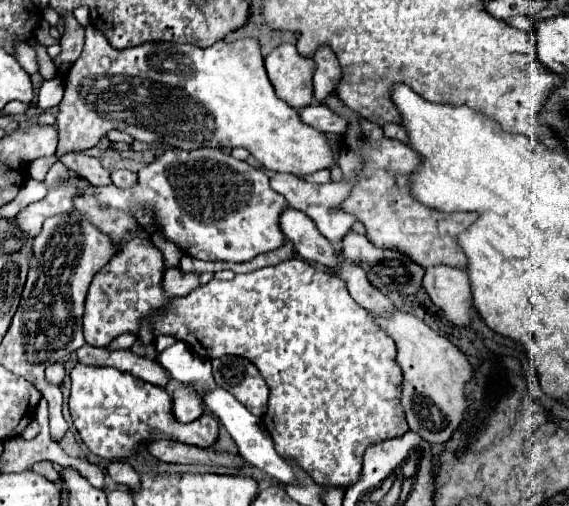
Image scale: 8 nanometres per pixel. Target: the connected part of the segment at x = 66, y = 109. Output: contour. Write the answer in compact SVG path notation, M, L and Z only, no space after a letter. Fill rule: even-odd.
M86 26L86 42L84 42L84 50L80 54L80 58L70 66L68 74L66 74L66 82L64 82L64 98L58 106L58 116L56 116L56 124L58 124L58 132L60 132L60 142L58 142L58 150L52 158L40 158L40 160L34 160L30 166L28 166L28 174L30 178L34 180L44 180L46 178L46 172L48 168L58 162L64 154L70 154L70 152L84 152L84 150L90 150L94 148L110 130L120 130L120 132L126 132L130 134L134 140L138 142L164 142L172 148L180 148L180 150L194 150L194 148L200 148L200 146L210 146L210 148L236 148L236 146L242 146L246 148L262 166L266 166L268 170L274 170L274 172L292 172L296 176L304 176L304 174L312 174L316 170L322 170L322 168L330 168L332 166L332 150L324 138L322 132L306 126L298 112L294 108L290 108L284 100L280 100L276 94L274 94L274 88L266 76L266 70L264 70L264 60L262 60L262 52L260 52L260 44L254 36L246 36L246 38L240 38L240 40L218 40L216 44L212 44L210 48L198 48L198 46L186 46L186 44L176 44L176 42L144 42L144 44L138 44L138 46L132 46L132 48L124 48L124 50L118 50L114 48L106 36L96 30L94 26Z

